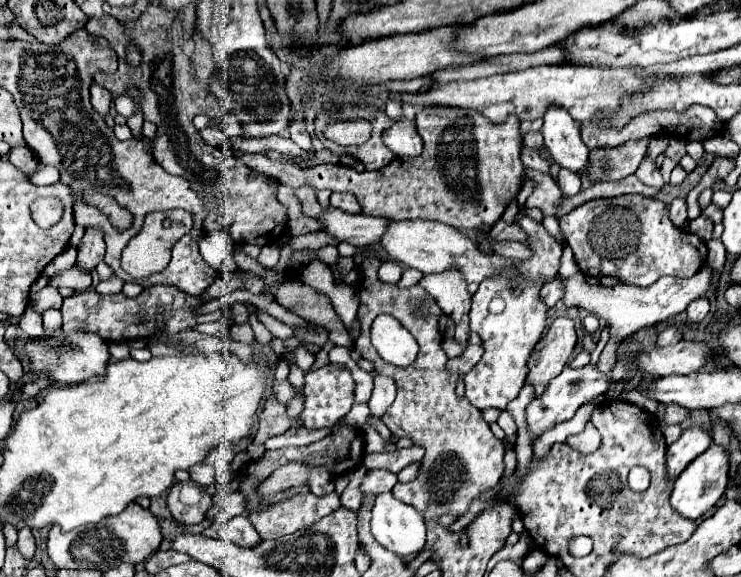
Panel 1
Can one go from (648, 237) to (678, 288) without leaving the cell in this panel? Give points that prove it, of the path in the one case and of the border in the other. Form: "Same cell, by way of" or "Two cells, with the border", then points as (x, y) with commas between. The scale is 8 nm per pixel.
Two cells, with the border (620, 282), (627, 285), (648, 287), (664, 276), (692, 277), (706, 264)

